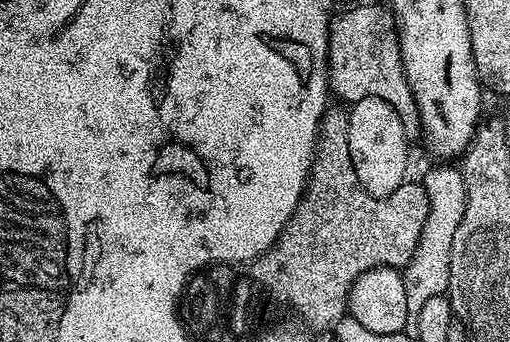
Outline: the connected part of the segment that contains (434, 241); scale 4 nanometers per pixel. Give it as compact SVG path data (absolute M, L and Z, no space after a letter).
M434 166L426 177L420 180L430 199L430 213L424 222L420 242L416 246L413 258L406 263L403 282L407 291L408 310L411 314L420 310L428 298L443 295L450 286L450 259L452 258L452 234L460 226L458 212L454 212L454 166Z

